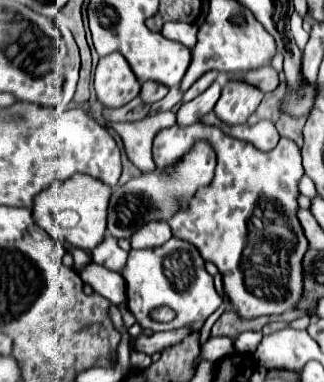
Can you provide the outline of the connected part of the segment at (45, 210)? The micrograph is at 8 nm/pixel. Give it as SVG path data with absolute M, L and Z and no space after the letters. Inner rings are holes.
M75 174L69 180L53 182L49 188L39 192L33 202L33 222L43 228L53 240L67 242L69 246L91 250L105 238L105 224L107 224L107 204L109 204L109 186L103 182Z

